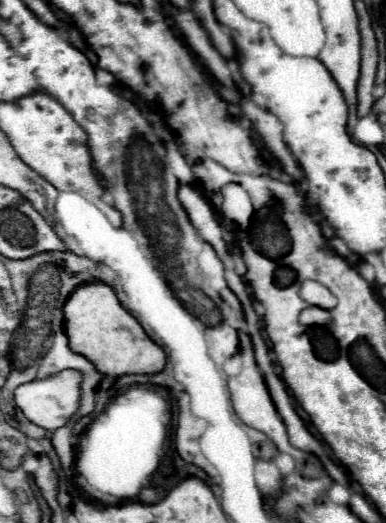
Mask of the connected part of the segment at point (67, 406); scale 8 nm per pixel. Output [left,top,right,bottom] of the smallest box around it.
[16,368,82,430]

